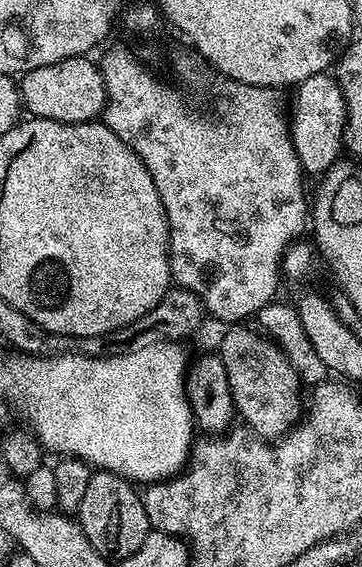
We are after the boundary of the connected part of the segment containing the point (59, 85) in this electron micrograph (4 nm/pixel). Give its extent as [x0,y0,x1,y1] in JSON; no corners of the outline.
[17,56,107,122]

